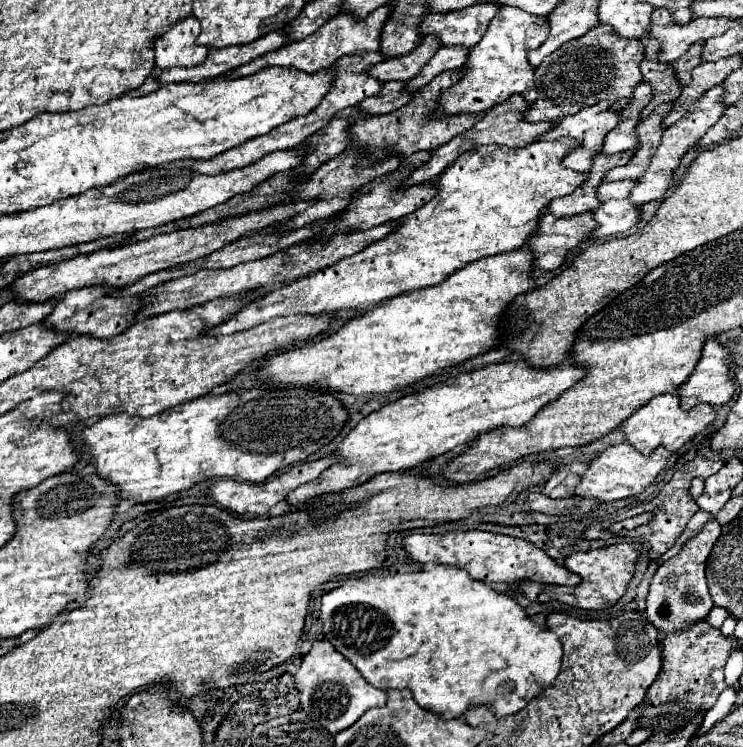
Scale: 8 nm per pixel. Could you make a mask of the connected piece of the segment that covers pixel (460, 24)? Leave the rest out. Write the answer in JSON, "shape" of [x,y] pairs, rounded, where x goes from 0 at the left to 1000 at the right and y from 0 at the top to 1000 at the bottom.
{"shape":[[[639,4],[634,9],[604,17],[575,17],[564,33],[564,47],[591,47],[594,63],[639,60],[666,23],[672,7]]]}

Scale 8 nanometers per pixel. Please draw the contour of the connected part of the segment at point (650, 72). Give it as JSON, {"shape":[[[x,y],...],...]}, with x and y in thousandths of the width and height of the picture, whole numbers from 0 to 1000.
{"shape":[[[873,60],[868,66],[868,79],[863,82],[863,100],[865,108],[876,111],[879,116],[879,130],[863,149],[863,157],[868,159],[871,151],[876,151],[884,141],[903,138],[906,133],[911,133],[911,124],[917,124],[917,114],[911,114],[911,106],[906,103],[906,90],[890,87],[884,82],[884,60]]]}

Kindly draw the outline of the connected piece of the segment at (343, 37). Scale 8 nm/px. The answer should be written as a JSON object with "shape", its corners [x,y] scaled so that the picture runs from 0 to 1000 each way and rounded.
{"shape":[[[505,12],[502,17],[497,17],[497,23],[491,23],[491,28],[480,28],[480,33],[475,33],[475,28],[464,28],[464,23],[448,23],[435,36],[429,36],[421,47],[416,47],[405,55],[394,55],[389,60],[381,60],[373,68],[357,71],[357,74],[341,79],[338,84],[330,84],[330,87],[308,95],[303,103],[319,106],[319,103],[341,100],[357,90],[365,90],[365,87],[394,90],[394,92],[402,92],[410,98],[427,98],[437,90],[445,90],[454,79],[459,79],[464,74],[486,74],[486,71],[507,68],[507,44],[513,44],[513,28],[518,28],[518,12]]]}

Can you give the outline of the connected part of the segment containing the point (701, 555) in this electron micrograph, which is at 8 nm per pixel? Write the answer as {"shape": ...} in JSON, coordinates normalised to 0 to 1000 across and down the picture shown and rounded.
{"shape":[[[954,695],[946,703],[946,708],[935,714],[908,746],[890,754],[887,762],[882,764],[873,783],[868,821],[871,821],[871,829],[887,842],[887,853],[895,853],[895,847],[903,847],[906,842],[919,842],[922,834],[943,831],[957,818],[960,805],[952,802],[949,751],[968,716],[970,716],[970,703],[962,695]]]}

